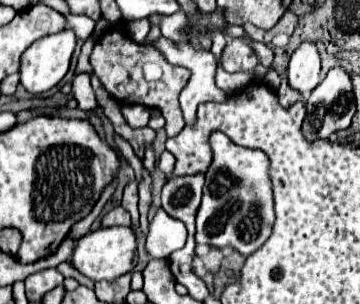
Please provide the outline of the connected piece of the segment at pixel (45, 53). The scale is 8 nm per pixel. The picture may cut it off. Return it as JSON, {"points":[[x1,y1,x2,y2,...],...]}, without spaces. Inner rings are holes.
{"points":[[67,26,63,32,43,36,21,54,21,84,27,92,39,94,57,86,69,70,75,48,75,32]]}

